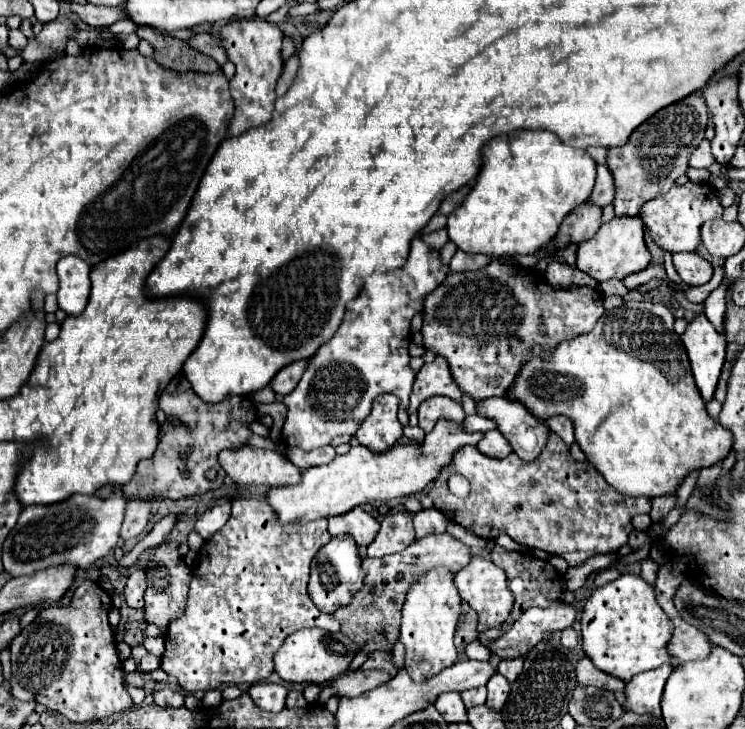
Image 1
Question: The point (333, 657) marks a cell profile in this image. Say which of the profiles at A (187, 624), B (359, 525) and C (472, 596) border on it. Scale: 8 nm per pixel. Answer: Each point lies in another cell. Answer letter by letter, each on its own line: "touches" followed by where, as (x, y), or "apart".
A: touches (299, 630)
B: apart
C: apart

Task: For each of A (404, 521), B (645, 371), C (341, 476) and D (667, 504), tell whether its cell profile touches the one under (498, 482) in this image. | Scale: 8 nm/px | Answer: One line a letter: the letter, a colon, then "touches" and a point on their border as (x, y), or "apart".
A: apart
B: touches (612, 485)
C: touches (448, 464)
D: touches (651, 505)

